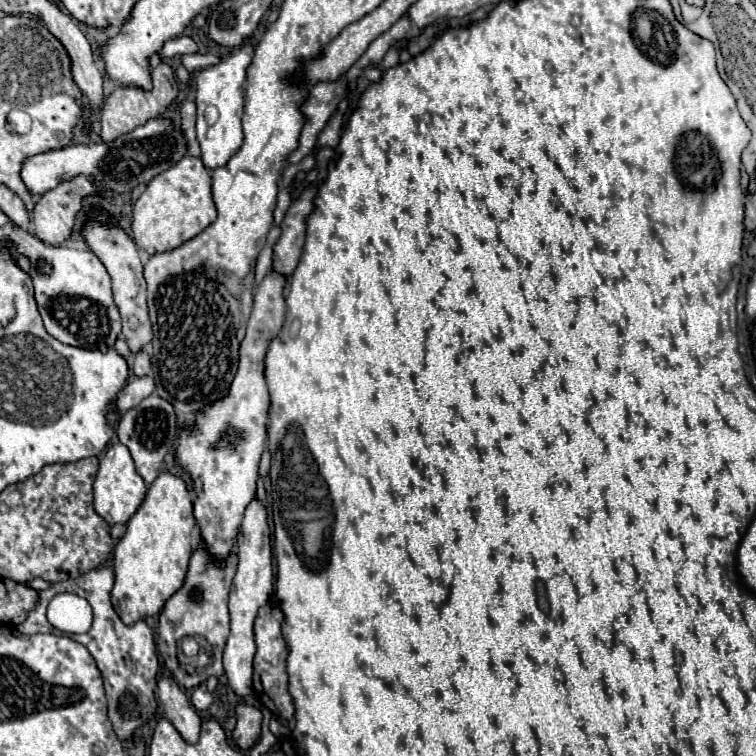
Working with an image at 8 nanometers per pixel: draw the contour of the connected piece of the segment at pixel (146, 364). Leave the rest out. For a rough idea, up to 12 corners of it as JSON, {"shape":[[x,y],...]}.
{"shape":[[146,351],[134,355],[136,377],[150,375],[150,359]]}

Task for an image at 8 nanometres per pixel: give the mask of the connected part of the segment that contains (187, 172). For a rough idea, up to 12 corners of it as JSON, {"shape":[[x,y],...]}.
{"shape":[[184,157],[132,209],[132,239],[172,251],[216,219],[210,175]]}

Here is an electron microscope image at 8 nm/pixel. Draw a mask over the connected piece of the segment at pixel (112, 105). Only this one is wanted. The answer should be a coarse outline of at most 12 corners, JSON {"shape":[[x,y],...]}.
{"shape":[[162,69],[152,91],[118,87],[102,105],[102,141],[160,117],[176,99]]}

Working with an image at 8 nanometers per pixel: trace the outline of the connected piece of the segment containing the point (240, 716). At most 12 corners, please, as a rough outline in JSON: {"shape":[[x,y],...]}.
{"shape":[[236,707],[232,741],[250,749],[260,739],[262,711]]}

